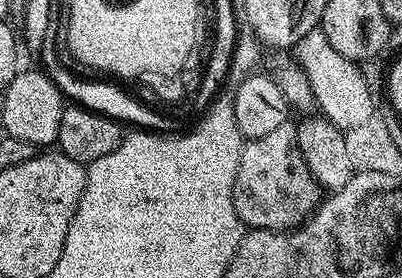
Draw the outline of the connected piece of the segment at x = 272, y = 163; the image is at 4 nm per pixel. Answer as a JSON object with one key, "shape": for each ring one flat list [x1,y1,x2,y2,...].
{"shape":[[297,123,279,125,267,137,248,140,242,146,239,169,235,177,233,200,235,216,249,229,285,231,305,222,323,198,323,188,317,184,303,153,297,144]]}

